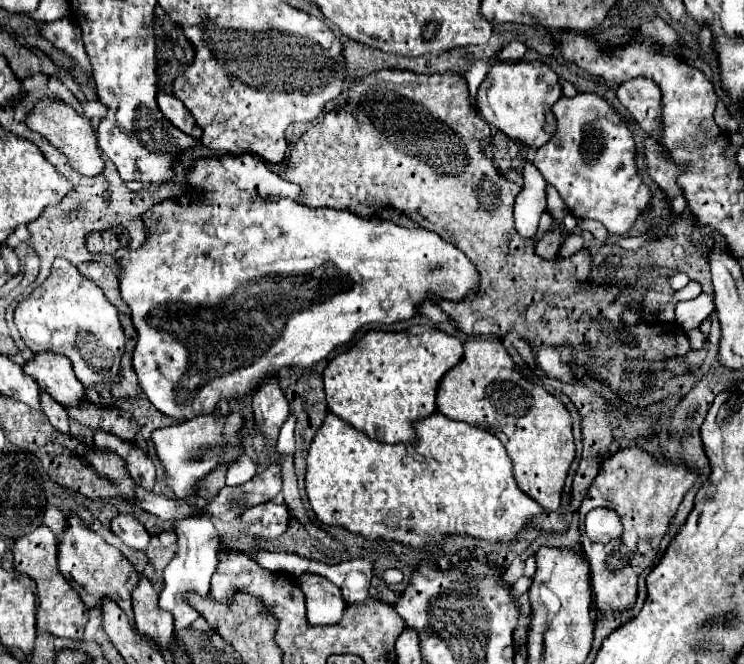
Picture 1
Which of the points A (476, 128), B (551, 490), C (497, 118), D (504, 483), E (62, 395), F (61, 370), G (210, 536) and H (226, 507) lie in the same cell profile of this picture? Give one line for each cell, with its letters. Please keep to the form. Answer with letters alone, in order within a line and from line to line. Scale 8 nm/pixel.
A
B
C
D
E F
G
H

